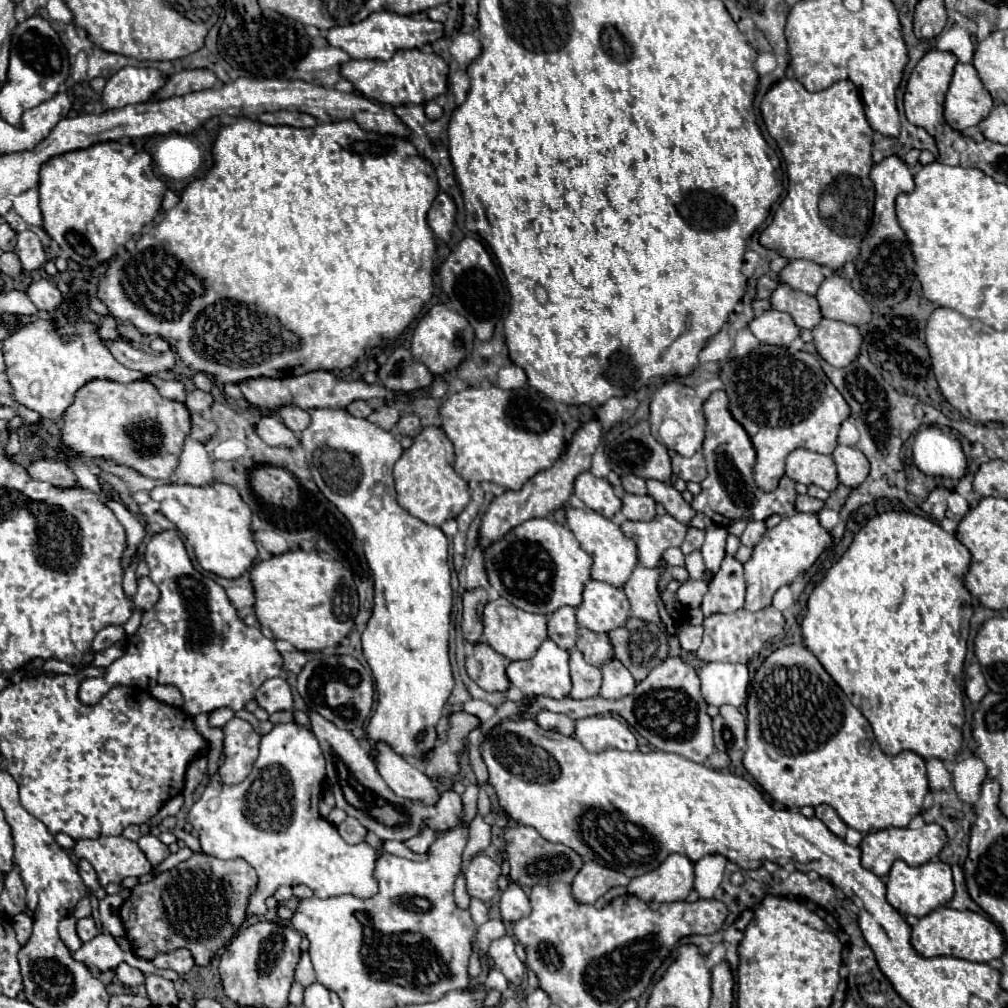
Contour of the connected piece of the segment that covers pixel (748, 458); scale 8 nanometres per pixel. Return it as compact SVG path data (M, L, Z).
M713 391L709 399L703 403L703 417L705 417L705 441L703 441L703 455L707 461L707 477L701 481L701 493L693 497L691 507L697 513L707 515L713 523L721 527L733 525L739 517L747 515L749 519L767 519L775 513L779 515L793 515L795 507L793 501L795 481L789 477L781 477L781 483L775 491L763 493L753 481L753 463L755 463L755 449L751 439L747 437L745 429L731 417L727 411L727 395L723 391Z

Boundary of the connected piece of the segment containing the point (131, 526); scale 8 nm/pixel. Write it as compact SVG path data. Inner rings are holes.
M103 497L103 501L105 501L105 505L115 513L115 517L119 519L119 523L125 527L125 531L127 531L127 551L125 551L125 555L123 555L123 567L127 567L129 565L129 557L137 551L137 547L141 545L141 541L143 541L143 537L145 537L145 529L143 529L143 525L139 523L139 519L137 517L133 517L121 503L117 503L113 497Z

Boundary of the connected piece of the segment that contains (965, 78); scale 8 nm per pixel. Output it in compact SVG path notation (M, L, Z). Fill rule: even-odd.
M971 63L955 65L955 73L949 83L943 107L945 121L957 131L973 127L989 115L993 99L979 81L975 67Z

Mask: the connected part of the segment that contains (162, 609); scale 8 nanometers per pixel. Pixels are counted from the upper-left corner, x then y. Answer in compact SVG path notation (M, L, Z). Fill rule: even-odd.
M163 531L153 535L145 549L145 561L151 569L149 577L159 587L161 599L159 603L145 611L141 617L139 631L127 639L125 655L113 661L105 669L105 681L109 687L115 685L127 685L127 687L147 687L151 681L173 685L183 695L183 711L191 717L199 713L211 713L221 707L229 707L233 711L245 709L245 705L255 699L257 689L271 677L279 677L283 667L283 657L275 649L275 643L267 639L259 627L247 627L239 617L231 601L227 599L227 593L221 585L217 585L213 579L201 575L187 551L183 541L175 531Z

